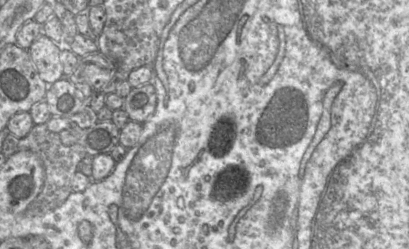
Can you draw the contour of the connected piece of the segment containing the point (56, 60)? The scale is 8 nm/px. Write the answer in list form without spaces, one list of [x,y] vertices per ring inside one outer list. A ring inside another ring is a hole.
[[[41,34],[28,49],[40,78],[47,84],[52,84],[64,76],[60,60],[62,47],[61,44]]]

